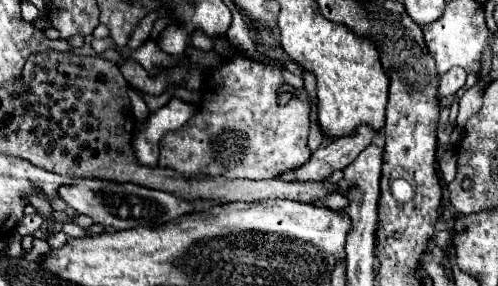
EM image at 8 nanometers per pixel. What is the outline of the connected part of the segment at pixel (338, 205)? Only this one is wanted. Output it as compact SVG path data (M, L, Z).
M334 190L332 194L328 194L328 198L318 198L318 202L312 202L314 206L326 206L326 208L332 208L332 210L344 210L346 208L346 198Z

